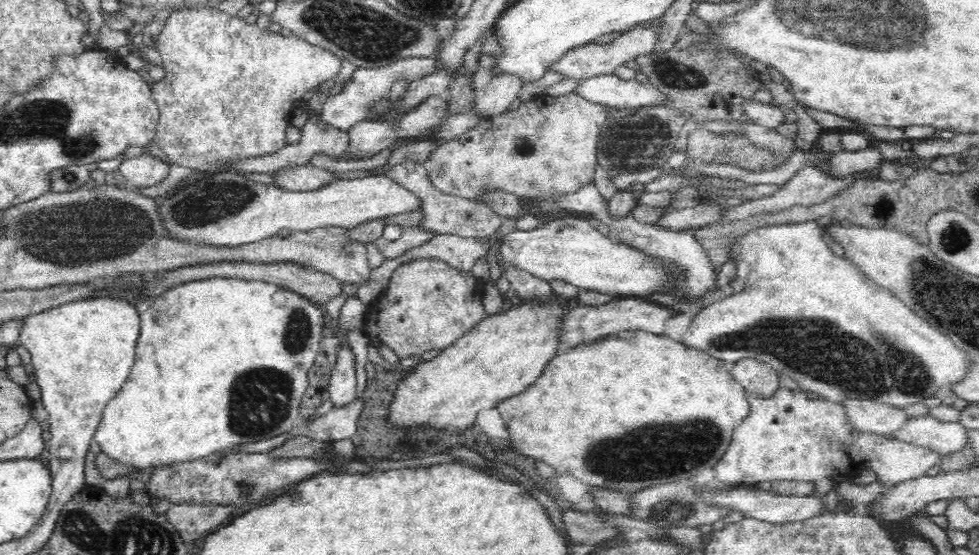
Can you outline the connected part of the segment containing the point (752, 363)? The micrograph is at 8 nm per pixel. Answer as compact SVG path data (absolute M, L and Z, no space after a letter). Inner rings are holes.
M743 358L733 364L729 373L750 394L770 396L779 389L779 375L768 363Z

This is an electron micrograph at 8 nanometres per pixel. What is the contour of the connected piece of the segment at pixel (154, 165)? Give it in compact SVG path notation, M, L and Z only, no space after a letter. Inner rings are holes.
M150 155L126 157L117 170L120 171L120 174L128 183L134 183L139 187L147 187L166 180L169 167L164 161Z

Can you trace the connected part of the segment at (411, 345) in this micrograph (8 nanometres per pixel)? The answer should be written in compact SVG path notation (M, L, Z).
M419 258L410 260L406 263L398 265L389 276L389 281L385 290L380 294L375 302L368 305L368 309L365 312L365 317L363 320L363 330L367 336L370 337L371 341L375 344L386 344L391 348L399 358L410 357L411 353L417 352L421 354L424 351L434 350L434 348L441 350L448 348L458 340L461 336L464 336L471 328L474 328L475 324L478 324L483 318L488 317L488 313L484 308L484 288L486 282L472 275L471 271L464 271L456 267L450 266L447 262L443 260L433 259L433 258Z

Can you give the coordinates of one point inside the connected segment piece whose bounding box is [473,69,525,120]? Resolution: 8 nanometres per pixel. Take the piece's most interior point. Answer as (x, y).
(504, 87)

